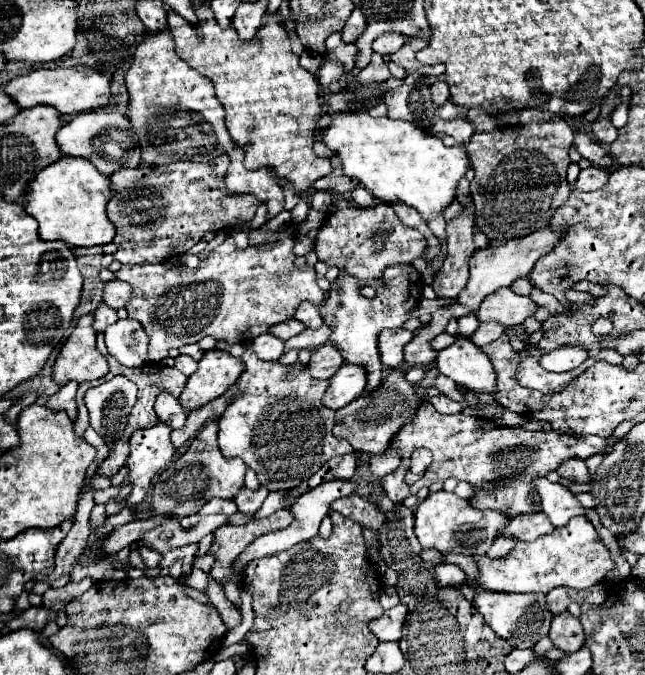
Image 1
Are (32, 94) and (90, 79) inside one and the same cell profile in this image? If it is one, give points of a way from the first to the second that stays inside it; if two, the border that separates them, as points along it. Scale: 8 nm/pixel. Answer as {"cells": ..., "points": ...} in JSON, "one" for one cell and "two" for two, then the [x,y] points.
{"cells":"one","points":[[42,96]]}

